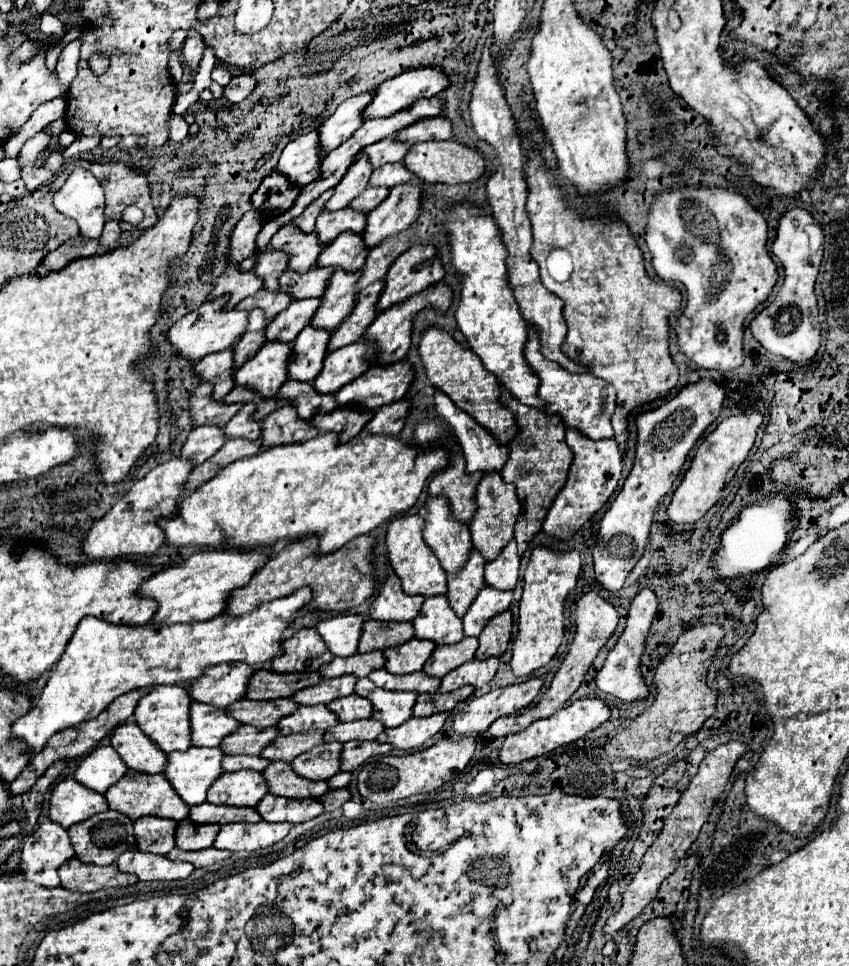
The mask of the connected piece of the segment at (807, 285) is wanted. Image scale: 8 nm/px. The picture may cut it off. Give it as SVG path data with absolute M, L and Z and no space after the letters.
M804 208L786 210L778 220L776 238L772 242L772 254L784 266L784 284L776 298L766 306L752 322L750 330L754 338L772 354L784 356L792 362L808 362L816 356L820 346L820 322L814 294L814 282L820 270L824 252L824 230L814 216Z

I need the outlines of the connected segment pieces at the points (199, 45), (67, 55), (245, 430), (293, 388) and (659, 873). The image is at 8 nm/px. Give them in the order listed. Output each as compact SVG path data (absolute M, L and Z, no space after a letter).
M190 28L188 38L182 46L182 56L184 56L184 62L192 68L192 72L196 72L196 68L198 68L198 62L202 58L202 50L204 50L204 38L200 36L200 32Z
M78 40L66 44L64 50L62 50L62 54L60 54L60 58L58 58L58 64L56 64L56 74L58 74L60 84L62 84L62 88L66 92L70 88L72 80L76 78L76 68L78 68L76 56L78 56L78 48L80 48L80 42Z
M246 404L228 424L222 426L222 430L226 434L226 440L232 440L232 438L256 440L258 438L258 434L260 434L260 422L254 422L250 418L252 412L254 412L252 404Z
M288 380L282 384L276 400L288 400L290 406L296 408L296 412L310 420L312 416L320 414L320 408L312 402L312 398L318 398L318 394L314 392L312 384L306 384L306 382L296 382L296 380Z
M728 742L728 744L722 744L718 746L716 750L708 752L706 758L700 762L700 768L698 768L698 774L692 778L692 782L688 784L688 788L682 792L680 796L680 802L676 804L676 808L672 810L672 816L668 816L664 820L664 828L660 830L660 834L656 836L654 844L646 850L644 858L642 858L642 866L640 870L636 872L636 876L632 878L630 886L626 888L624 892L624 900L622 900L622 906L616 914L612 914L604 926L604 934L606 936L612 936L616 934L622 926L626 926L630 920L634 920L654 898L656 898L656 892L660 888L660 884L676 870L678 866L678 860L686 856L686 850L692 846L692 842L696 840L702 824L706 822L714 802L718 800L718 796L722 794L722 790L726 788L726 782L734 770L734 764L736 760L746 752L746 744L742 742Z

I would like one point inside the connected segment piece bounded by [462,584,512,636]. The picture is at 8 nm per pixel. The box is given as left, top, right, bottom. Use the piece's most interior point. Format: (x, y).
(488, 603)

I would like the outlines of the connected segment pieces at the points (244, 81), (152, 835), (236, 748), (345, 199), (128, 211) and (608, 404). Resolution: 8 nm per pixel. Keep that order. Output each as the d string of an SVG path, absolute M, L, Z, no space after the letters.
M238 74L230 80L230 84L224 88L224 98L232 104L244 100L256 86L256 78L250 74Z
M142 816L136 820L136 844L142 852L152 854L168 854L174 844L174 830L176 822L170 818L154 818L154 816Z
M240 726L236 732L228 734L226 740L220 744L226 754L246 754L246 756L258 756L276 736L278 728L264 728L258 730L254 726Z
M362 158L356 164L352 164L352 168L348 168L348 172L340 180L340 184L336 184L336 188L332 188L334 194L328 200L328 206L324 206L324 210L334 212L334 210L346 208L366 188L370 174L372 174L372 166L368 164L368 160Z
M128 206L122 213L120 220L128 222L132 225L139 224L144 219L144 213L138 207Z
M528 324L528 342L524 348L524 358L528 366L534 370L534 374L540 378L538 386L538 398L546 402L544 410L548 414L558 414L566 426L580 430L584 436L592 440L602 440L602 438L612 438L614 430L610 424L610 416L614 414L616 406L616 390L590 374L572 374L564 368L560 368L556 362L546 360L540 352L540 340L538 340L538 328L534 324Z

